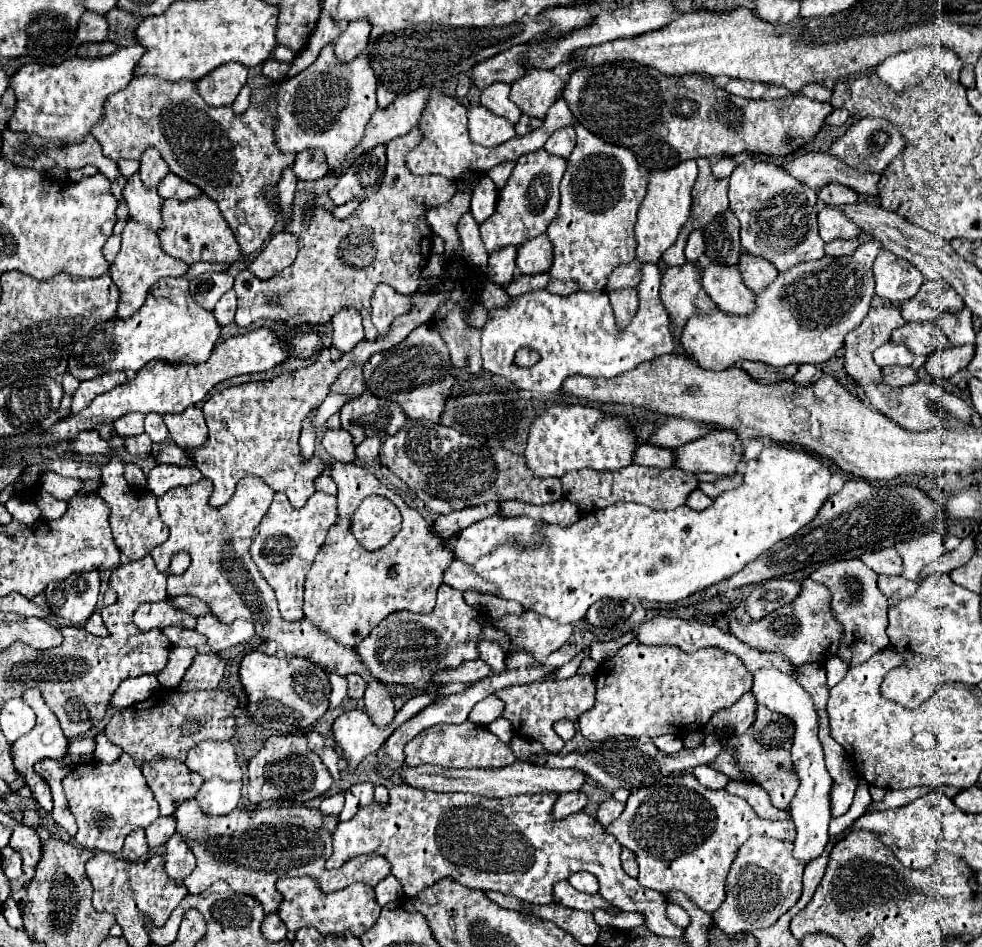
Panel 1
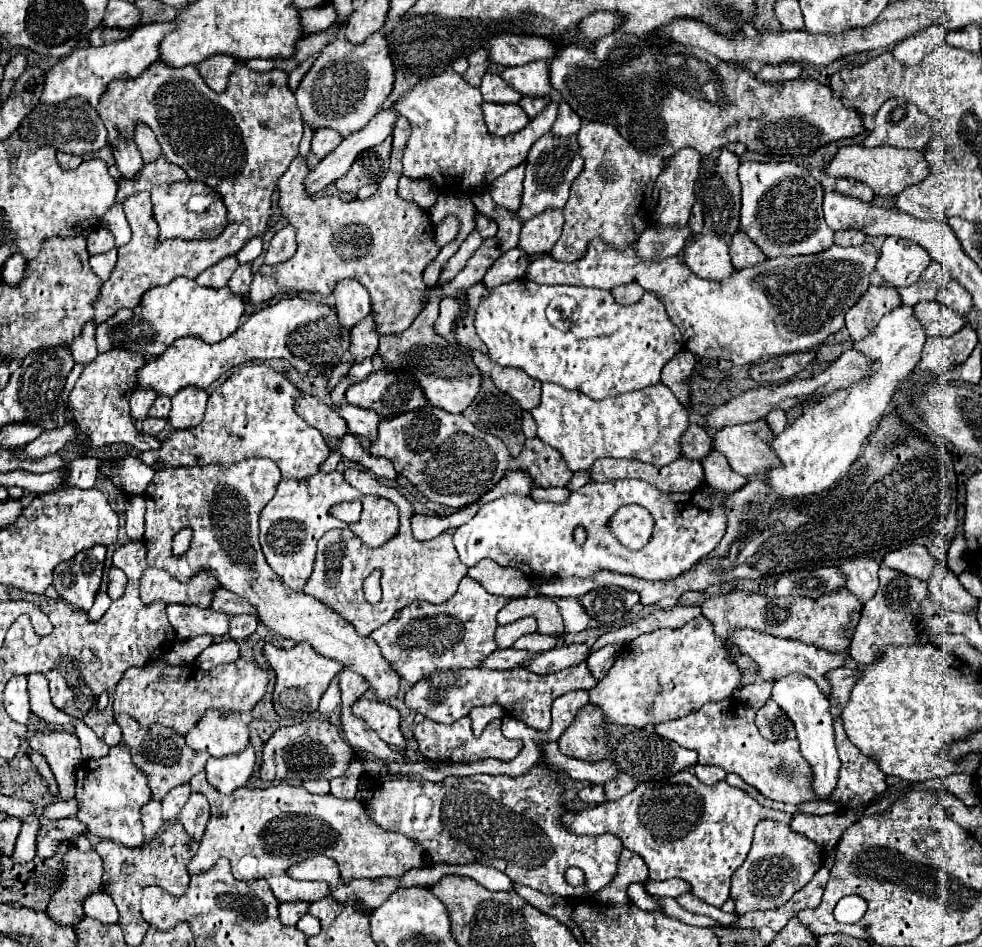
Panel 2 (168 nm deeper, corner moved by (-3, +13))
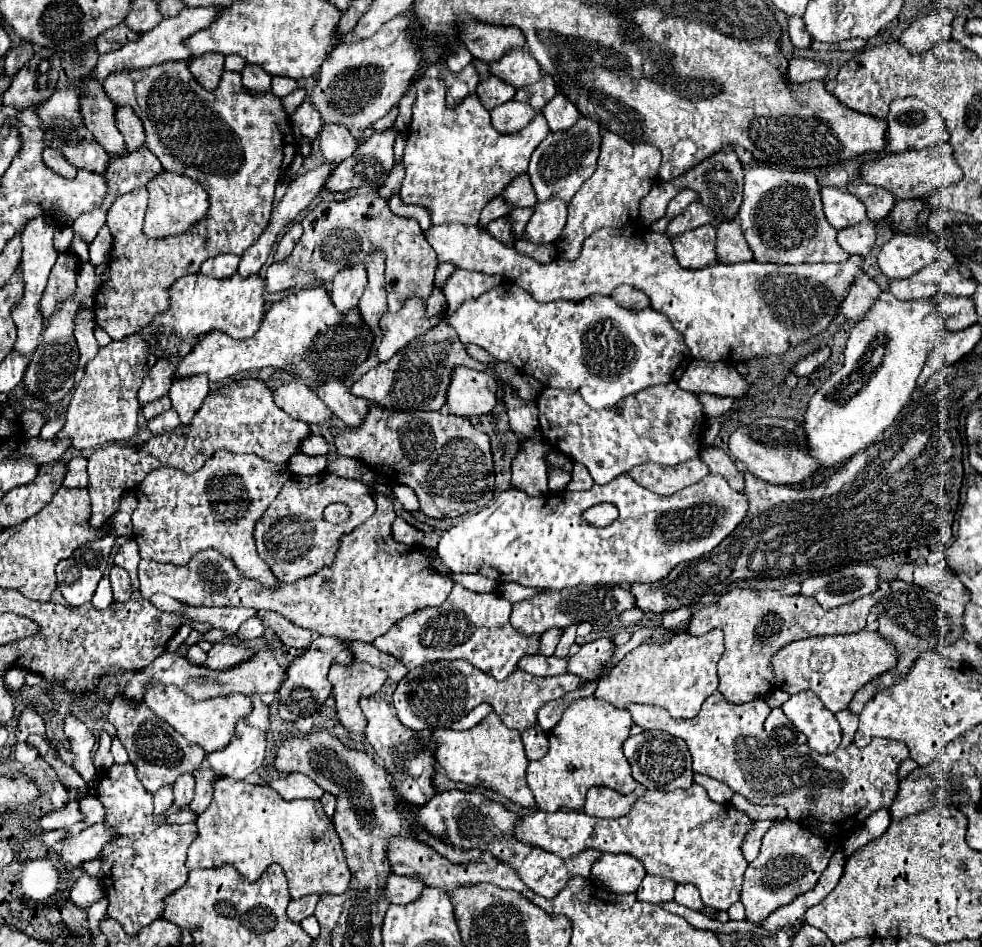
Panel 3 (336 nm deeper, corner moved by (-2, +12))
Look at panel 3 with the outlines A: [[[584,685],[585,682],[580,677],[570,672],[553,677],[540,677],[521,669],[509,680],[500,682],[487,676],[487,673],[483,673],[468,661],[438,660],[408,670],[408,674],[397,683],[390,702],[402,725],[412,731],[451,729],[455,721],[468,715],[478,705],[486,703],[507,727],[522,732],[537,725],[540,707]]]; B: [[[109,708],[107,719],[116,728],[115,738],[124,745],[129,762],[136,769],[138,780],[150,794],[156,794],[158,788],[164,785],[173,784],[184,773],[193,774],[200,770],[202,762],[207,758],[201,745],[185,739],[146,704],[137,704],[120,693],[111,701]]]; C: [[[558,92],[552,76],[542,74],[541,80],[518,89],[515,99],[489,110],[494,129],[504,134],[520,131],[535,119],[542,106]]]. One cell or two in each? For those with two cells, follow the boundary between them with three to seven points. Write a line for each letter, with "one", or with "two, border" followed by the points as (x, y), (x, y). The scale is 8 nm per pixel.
A: one
B: one
C: two, border (515, 98), (526, 101), (537, 111)

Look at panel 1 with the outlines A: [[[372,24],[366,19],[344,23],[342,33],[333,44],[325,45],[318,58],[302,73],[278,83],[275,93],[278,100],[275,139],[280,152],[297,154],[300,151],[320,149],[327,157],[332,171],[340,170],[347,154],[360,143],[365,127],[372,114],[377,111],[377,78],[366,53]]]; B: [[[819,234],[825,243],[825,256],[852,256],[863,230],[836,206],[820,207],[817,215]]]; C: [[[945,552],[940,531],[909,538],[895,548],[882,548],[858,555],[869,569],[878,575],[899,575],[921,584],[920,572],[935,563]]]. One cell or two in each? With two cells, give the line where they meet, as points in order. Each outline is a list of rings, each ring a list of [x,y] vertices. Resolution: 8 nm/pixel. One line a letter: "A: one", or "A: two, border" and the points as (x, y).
A: two, border (333, 44), (333, 53), (341, 62), (347, 62), (356, 55), (365, 53)
B: two, border (856, 239), (834, 238), (825, 244)
C: two, border (895, 548), (902, 561), (903, 575)

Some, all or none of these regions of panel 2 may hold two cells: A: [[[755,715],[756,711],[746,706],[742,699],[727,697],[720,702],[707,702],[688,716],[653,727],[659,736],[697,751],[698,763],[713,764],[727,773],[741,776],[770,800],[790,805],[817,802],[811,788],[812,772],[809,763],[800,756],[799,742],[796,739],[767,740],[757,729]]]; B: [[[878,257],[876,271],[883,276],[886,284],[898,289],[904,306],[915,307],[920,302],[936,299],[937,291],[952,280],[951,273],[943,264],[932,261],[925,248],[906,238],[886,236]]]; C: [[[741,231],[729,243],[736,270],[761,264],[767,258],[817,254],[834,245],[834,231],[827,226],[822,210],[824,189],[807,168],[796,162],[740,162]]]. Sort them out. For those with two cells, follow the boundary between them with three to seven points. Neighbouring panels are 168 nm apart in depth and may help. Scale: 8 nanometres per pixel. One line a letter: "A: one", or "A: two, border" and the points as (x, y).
A: one
B: two, border (931, 260), (913, 283), (898, 289)
C: two, border (741, 231), (755, 244), (767, 257)

